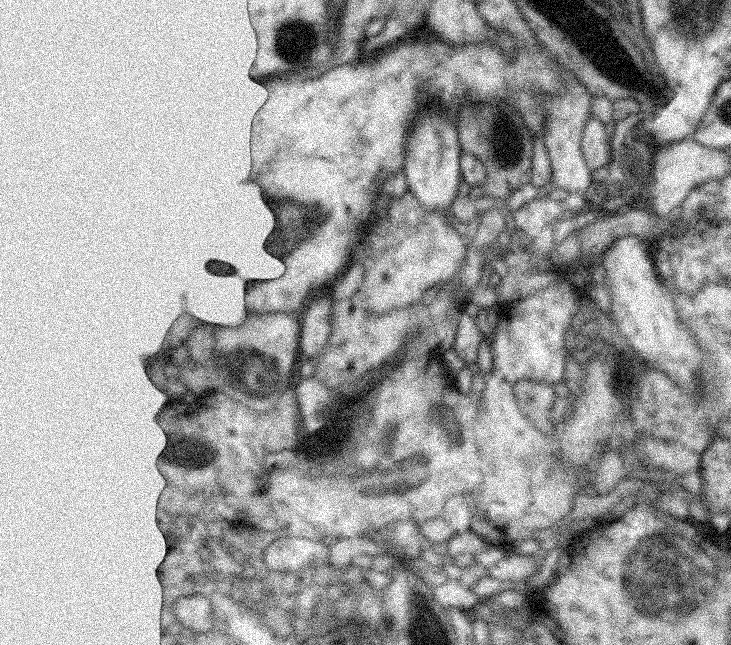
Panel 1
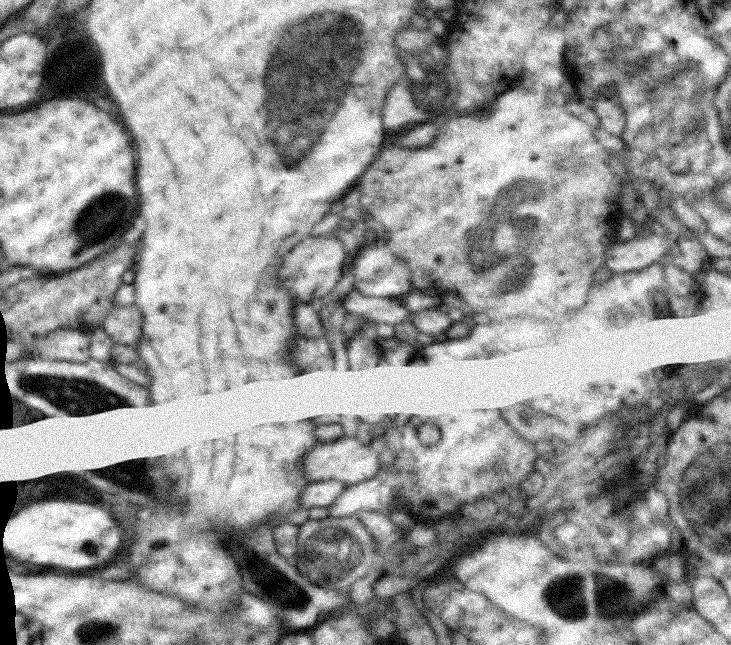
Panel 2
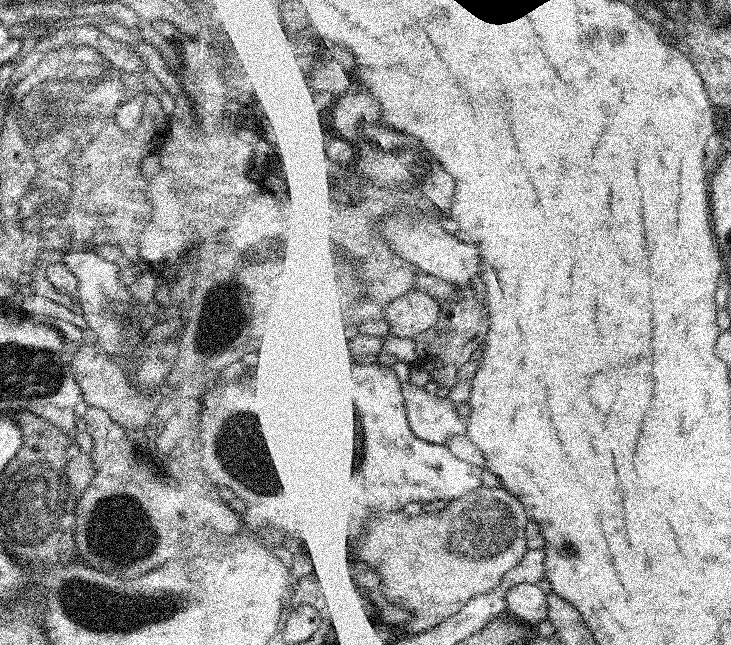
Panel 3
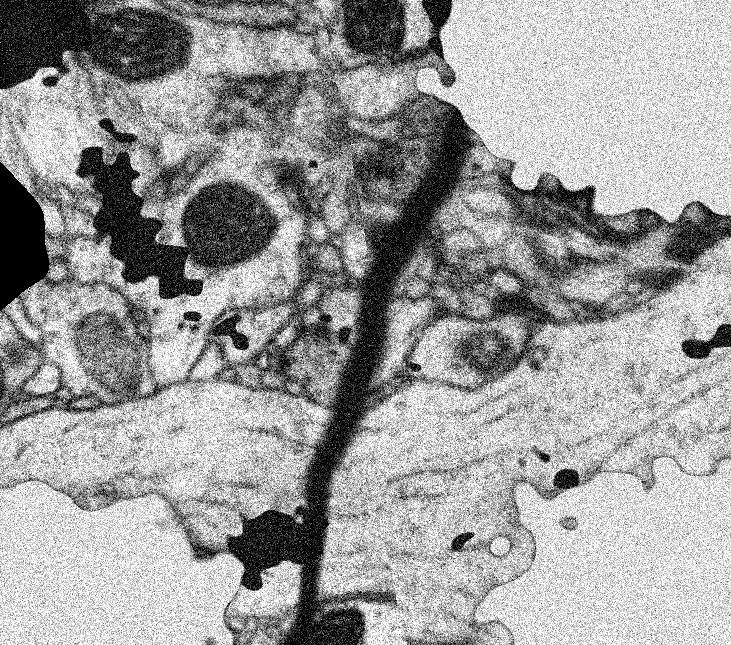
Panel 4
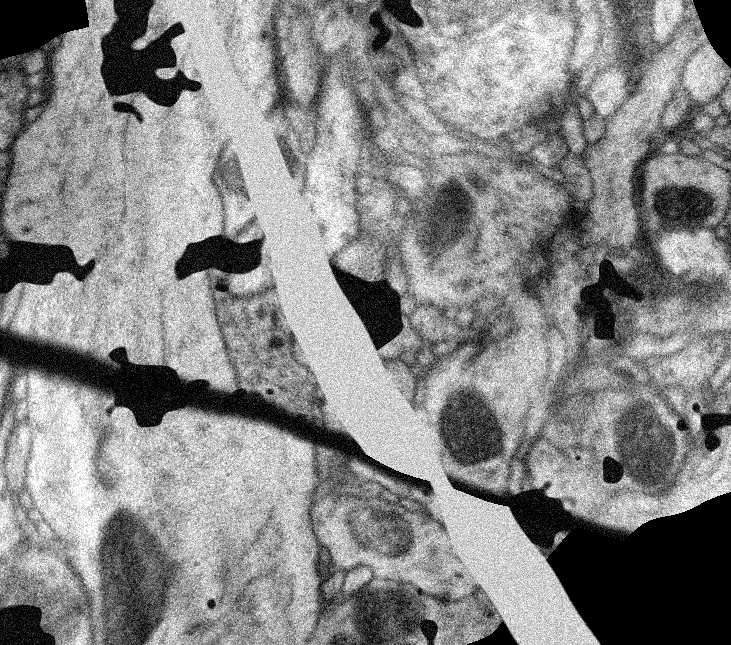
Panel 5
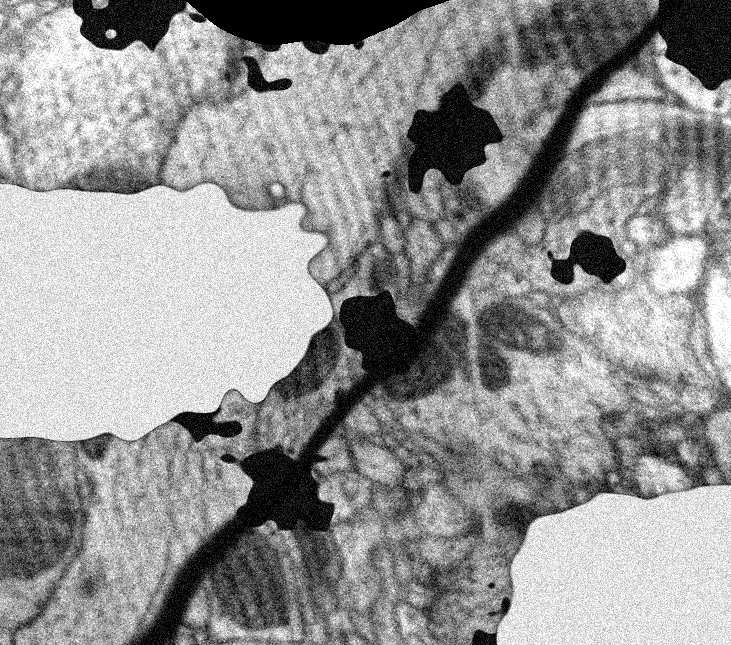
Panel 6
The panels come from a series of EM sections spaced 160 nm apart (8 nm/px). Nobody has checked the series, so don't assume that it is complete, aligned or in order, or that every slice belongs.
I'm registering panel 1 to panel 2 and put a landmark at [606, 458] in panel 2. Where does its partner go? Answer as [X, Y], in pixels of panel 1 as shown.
[593, 467]

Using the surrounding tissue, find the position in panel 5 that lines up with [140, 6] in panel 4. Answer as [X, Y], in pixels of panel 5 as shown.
[667, 414]

